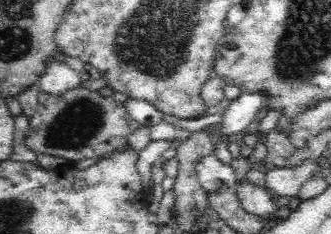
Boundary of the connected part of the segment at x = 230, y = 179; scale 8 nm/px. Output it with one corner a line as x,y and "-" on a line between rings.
214,152
198,159
195,173
199,184
208,193
225,188
234,188
239,183
233,167
223,163

